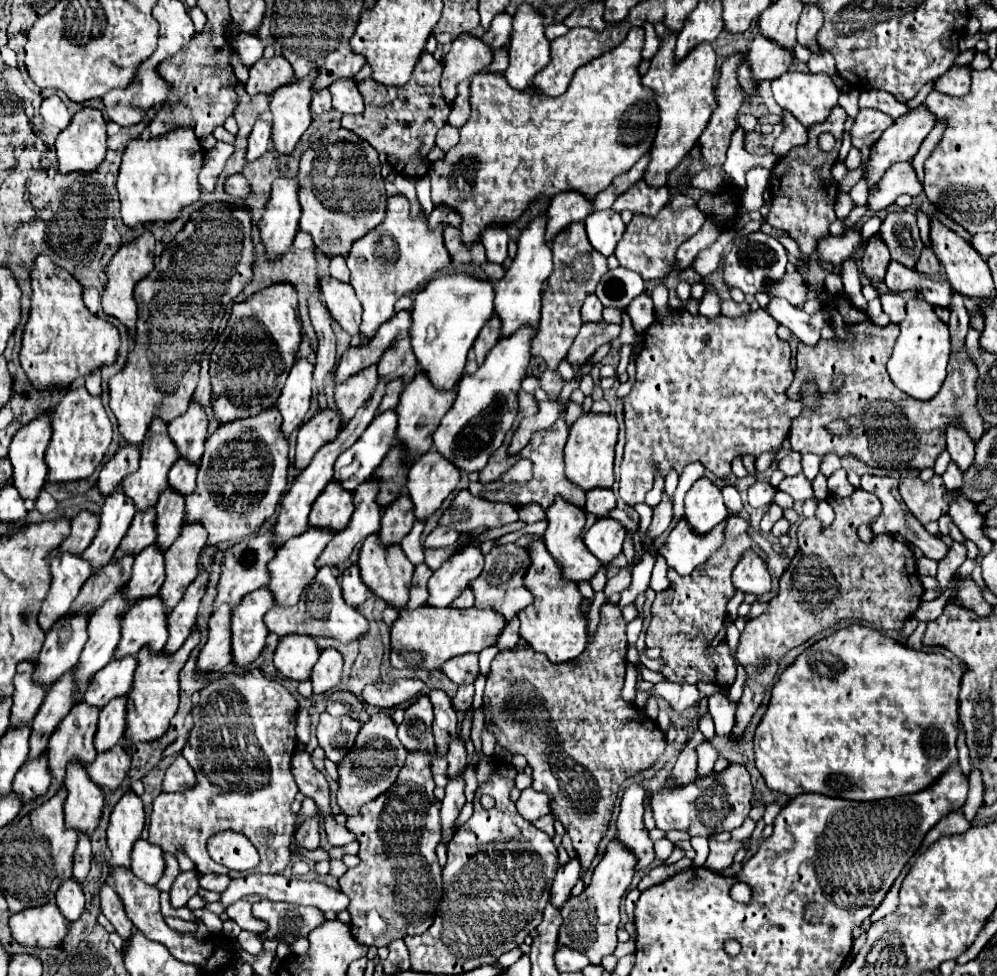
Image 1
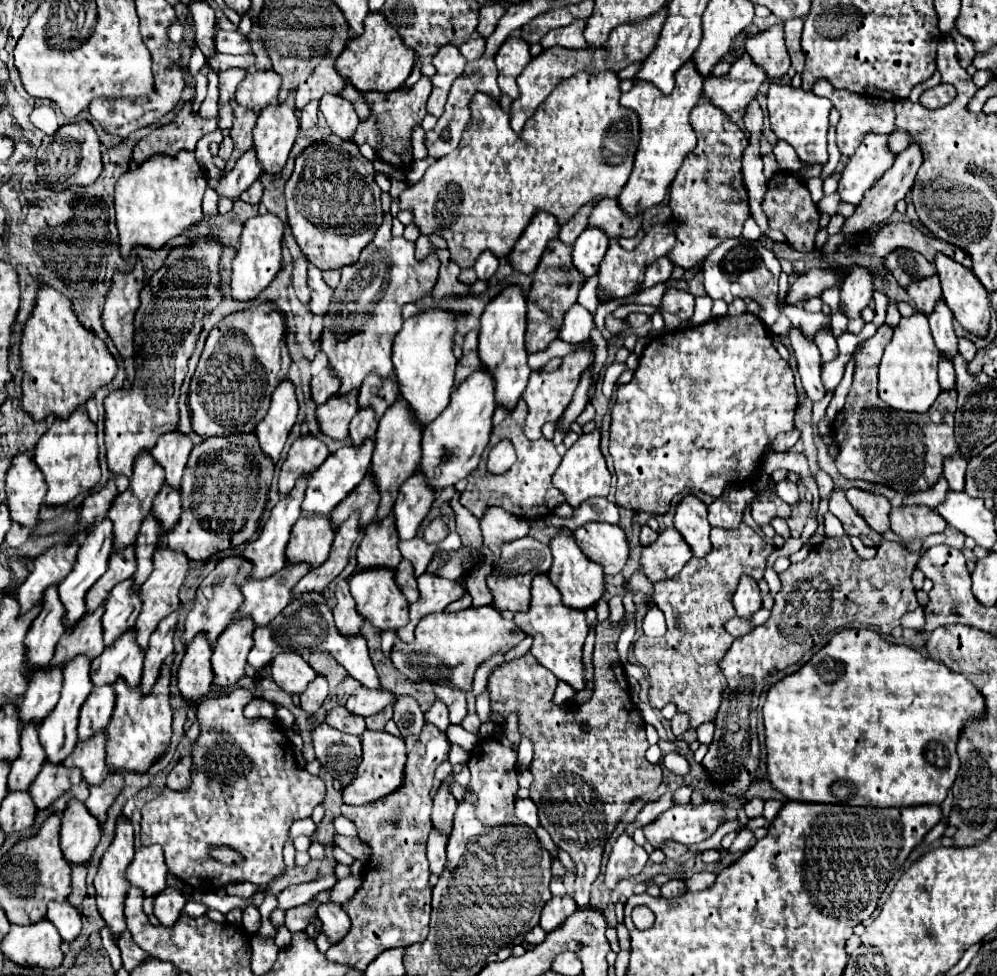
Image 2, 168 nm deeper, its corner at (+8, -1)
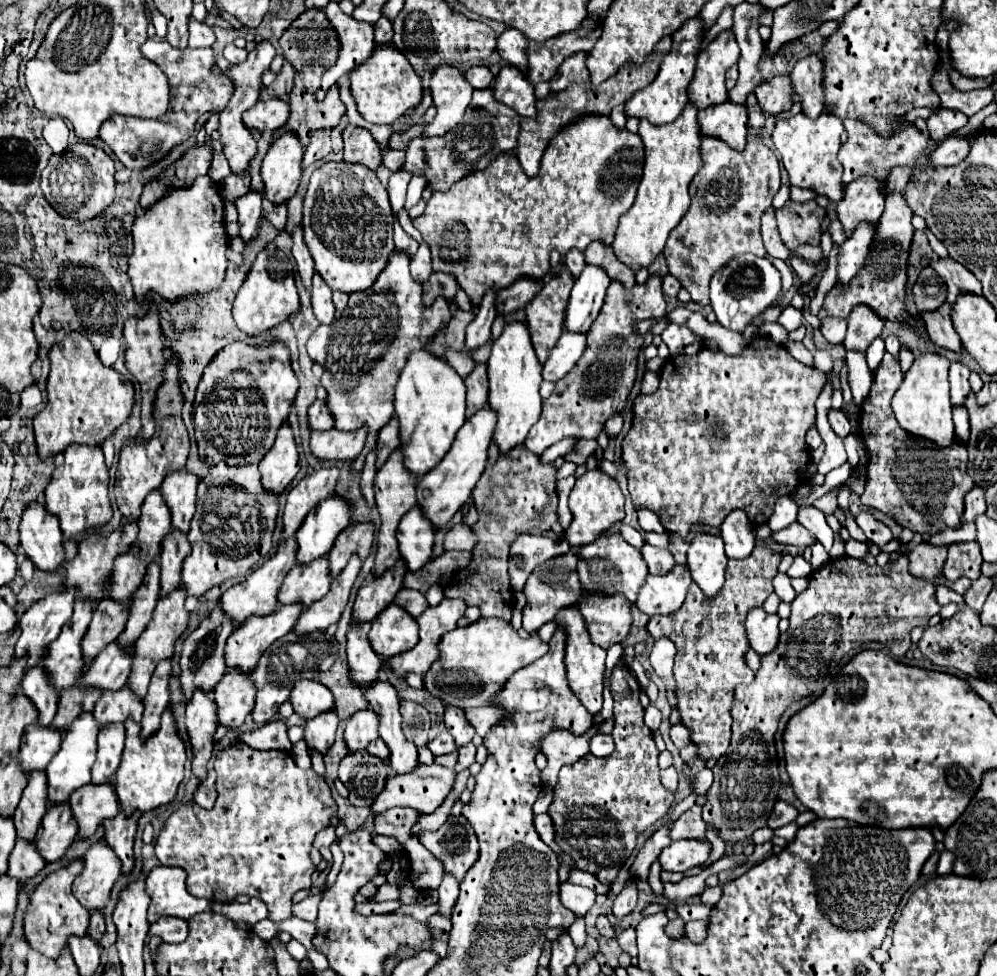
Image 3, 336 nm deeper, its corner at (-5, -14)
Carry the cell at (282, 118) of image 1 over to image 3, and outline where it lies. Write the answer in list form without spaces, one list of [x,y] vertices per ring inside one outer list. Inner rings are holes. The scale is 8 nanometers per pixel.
[[[287,130],[273,140],[261,166],[265,196],[273,204],[283,204],[297,192],[303,170],[301,162],[303,146],[293,130]]]

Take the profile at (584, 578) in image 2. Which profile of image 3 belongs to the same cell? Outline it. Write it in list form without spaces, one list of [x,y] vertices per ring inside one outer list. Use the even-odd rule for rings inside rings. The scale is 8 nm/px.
[[[581,592],[577,608],[583,614],[591,640],[597,646],[607,650],[611,644],[621,644],[629,634],[631,608],[623,594],[607,596]]]

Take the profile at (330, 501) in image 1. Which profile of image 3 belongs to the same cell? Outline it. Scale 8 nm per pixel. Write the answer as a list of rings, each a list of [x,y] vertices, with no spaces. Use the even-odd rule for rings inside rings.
[[[321,556],[305,566],[295,564],[295,568],[289,570],[289,574],[285,576],[281,594],[277,594],[279,604],[301,602],[303,606],[309,606],[329,592],[331,582],[333,576],[329,570],[327,556]]]

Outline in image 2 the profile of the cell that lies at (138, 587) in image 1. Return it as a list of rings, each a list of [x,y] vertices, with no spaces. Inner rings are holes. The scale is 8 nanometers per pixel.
[[[132,579],[116,585],[104,605],[104,645],[110,647],[122,633],[134,627],[134,621],[140,613],[142,601],[140,595],[132,589]]]

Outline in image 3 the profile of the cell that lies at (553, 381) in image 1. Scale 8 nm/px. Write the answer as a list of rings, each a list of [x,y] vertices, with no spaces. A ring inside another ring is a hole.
[[[651,274],[645,284],[635,284],[633,288],[625,288],[621,282],[611,280],[601,314],[589,328],[589,346],[581,356],[581,362],[577,362],[577,366],[557,382],[553,394],[543,400],[541,418],[529,432],[525,446],[541,456],[549,446],[567,436],[597,438],[605,420],[621,412],[635,382],[637,354],[643,346],[643,338],[637,334],[633,324],[639,320],[665,316],[665,312],[659,274]]]

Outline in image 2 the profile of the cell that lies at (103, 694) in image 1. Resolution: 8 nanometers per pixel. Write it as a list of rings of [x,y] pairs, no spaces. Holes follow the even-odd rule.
[[[112,685],[94,687],[88,701],[84,703],[84,709],[80,711],[80,725],[78,735],[80,741],[88,741],[100,731],[106,731],[112,709],[114,709],[114,689]]]

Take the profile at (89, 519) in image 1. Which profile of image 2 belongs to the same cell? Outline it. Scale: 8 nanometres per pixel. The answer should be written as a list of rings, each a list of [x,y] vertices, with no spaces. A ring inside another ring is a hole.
[[[70,543],[70,545],[56,545],[48,549],[44,555],[34,559],[32,563],[32,573],[28,579],[18,587],[16,599],[20,605],[20,615],[30,611],[36,605],[42,605],[44,601],[44,591],[52,585],[58,585],[72,569],[76,561],[80,543]]]

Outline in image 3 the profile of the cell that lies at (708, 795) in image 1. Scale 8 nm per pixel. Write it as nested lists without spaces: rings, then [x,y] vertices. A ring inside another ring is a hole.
[[[673,840],[661,850],[659,862],[663,870],[685,872],[693,866],[701,866],[711,854],[711,842],[707,840]]]

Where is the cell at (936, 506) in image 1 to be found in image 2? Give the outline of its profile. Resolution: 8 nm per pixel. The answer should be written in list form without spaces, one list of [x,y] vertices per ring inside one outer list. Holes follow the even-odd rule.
[[[924,505],[898,507],[890,513],[890,531],[894,531],[902,541],[924,539],[932,533],[942,533],[946,521]]]

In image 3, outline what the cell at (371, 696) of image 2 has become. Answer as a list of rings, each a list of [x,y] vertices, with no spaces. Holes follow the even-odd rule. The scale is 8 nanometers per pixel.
[[[371,708],[359,710],[351,716],[345,728],[345,742],[349,750],[363,750],[379,736],[379,714]]]

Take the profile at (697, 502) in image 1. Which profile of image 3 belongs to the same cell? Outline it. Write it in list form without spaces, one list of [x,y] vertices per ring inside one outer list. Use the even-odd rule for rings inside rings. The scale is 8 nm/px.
[[[697,532],[687,550],[687,564],[699,588],[709,598],[715,596],[725,582],[725,566],[727,566],[725,544],[721,536]]]

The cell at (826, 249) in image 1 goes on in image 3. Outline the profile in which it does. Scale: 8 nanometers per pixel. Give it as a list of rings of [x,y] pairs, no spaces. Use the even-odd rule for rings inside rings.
[[[927,258],[929,266],[945,280],[947,284],[947,302],[953,304],[955,296],[961,292],[975,292],[981,294],[981,282],[959,262],[955,262],[953,258]]]

